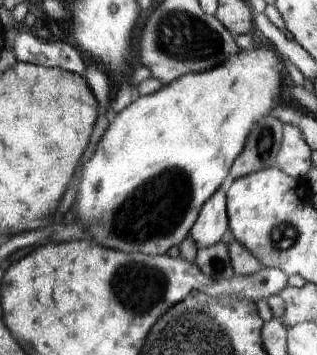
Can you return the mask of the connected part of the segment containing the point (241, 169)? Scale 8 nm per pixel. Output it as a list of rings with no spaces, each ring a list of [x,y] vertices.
[[[269,115],[251,129],[247,144],[230,168],[234,180],[276,166],[283,123]]]

